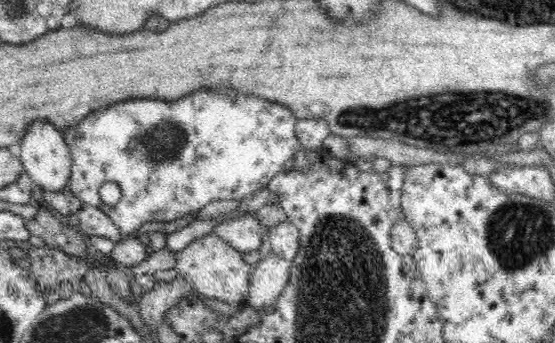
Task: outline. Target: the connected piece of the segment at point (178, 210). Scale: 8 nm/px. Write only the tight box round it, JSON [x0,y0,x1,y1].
[63,91,305,236]

